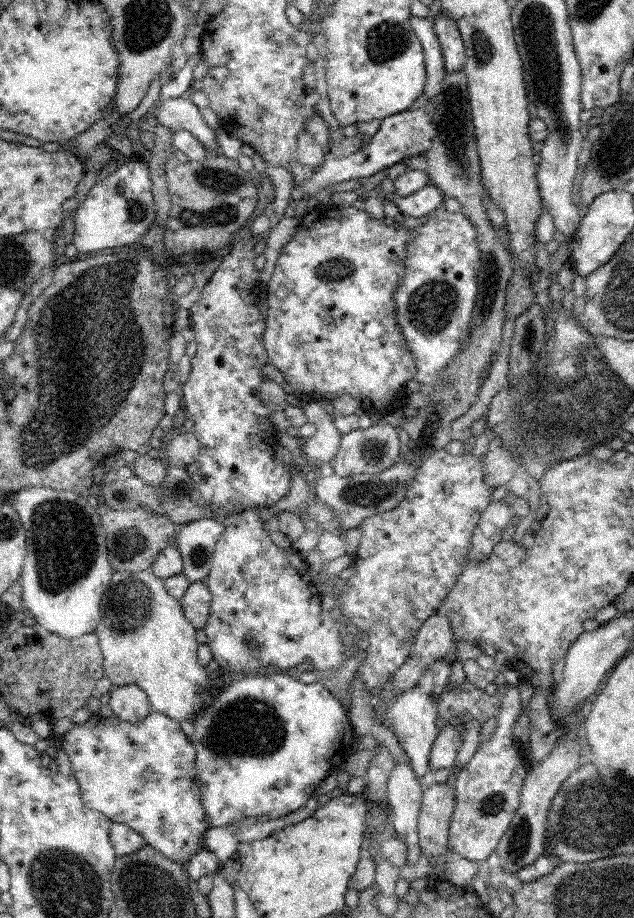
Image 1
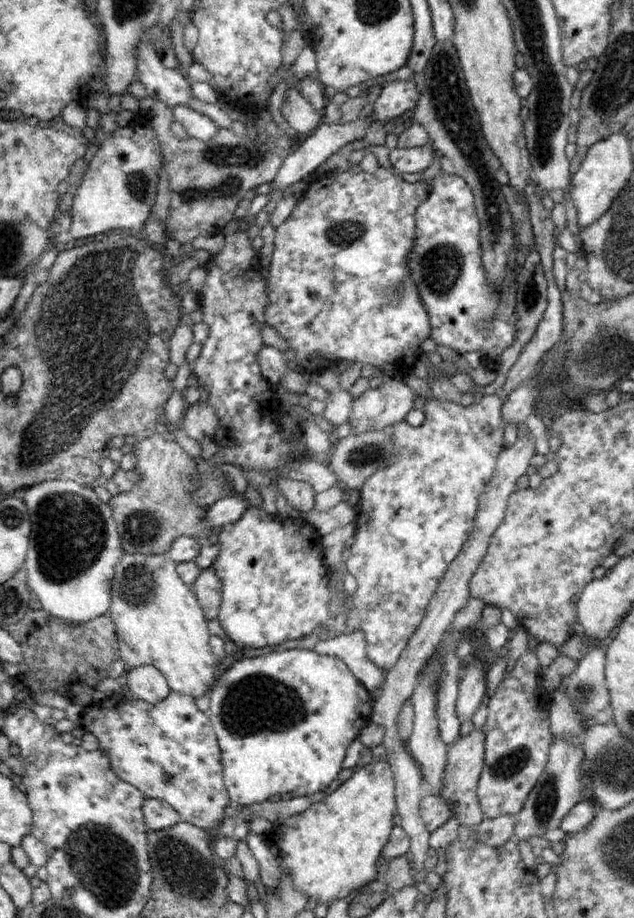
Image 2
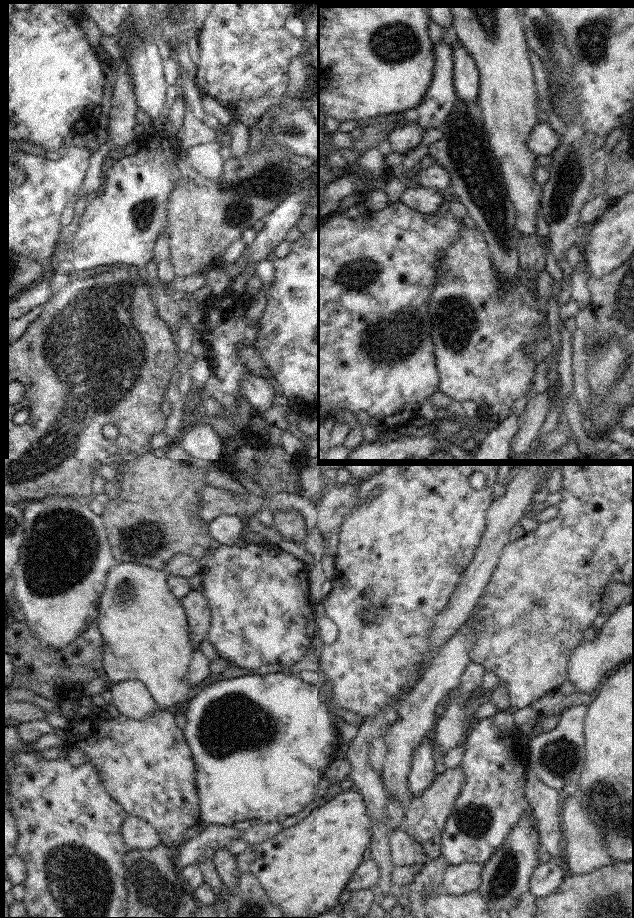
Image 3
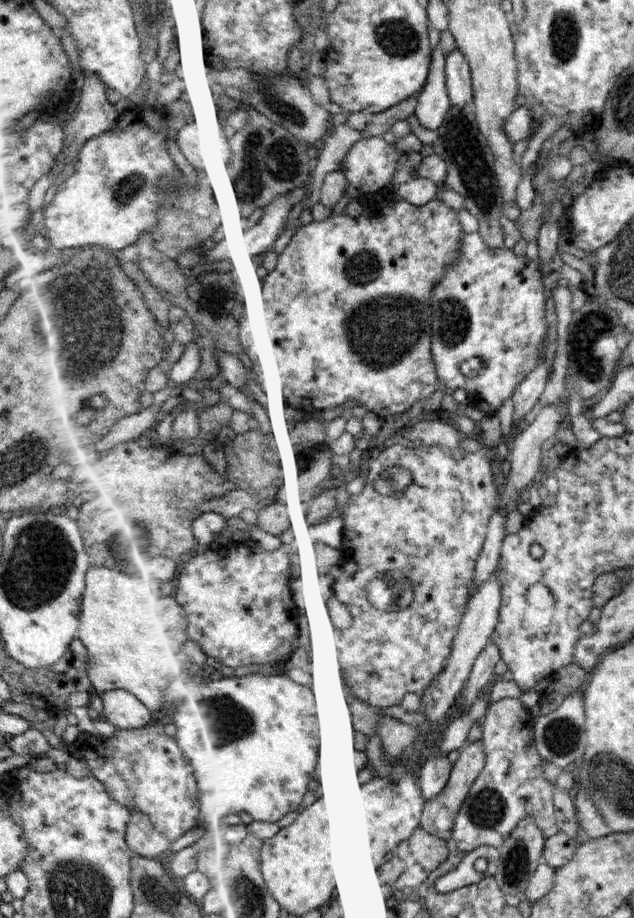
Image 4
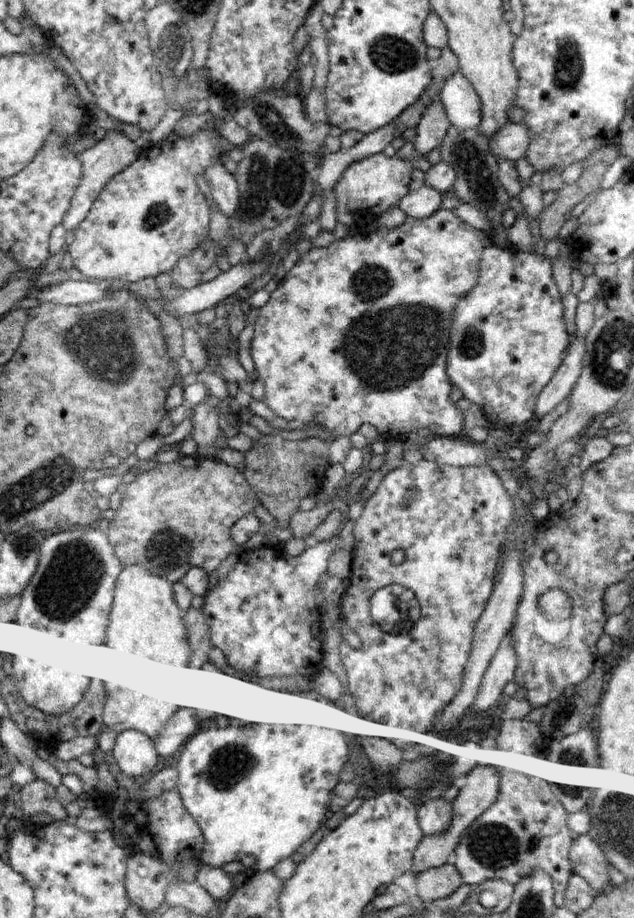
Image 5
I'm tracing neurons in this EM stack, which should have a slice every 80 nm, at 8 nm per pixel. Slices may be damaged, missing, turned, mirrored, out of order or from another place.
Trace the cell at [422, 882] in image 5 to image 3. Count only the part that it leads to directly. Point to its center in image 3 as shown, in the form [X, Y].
[405, 849]

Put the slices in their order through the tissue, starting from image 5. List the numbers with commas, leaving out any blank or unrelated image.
5, 4, 3, 2, 1

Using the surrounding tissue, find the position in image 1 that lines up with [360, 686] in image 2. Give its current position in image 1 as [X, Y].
[338, 716]

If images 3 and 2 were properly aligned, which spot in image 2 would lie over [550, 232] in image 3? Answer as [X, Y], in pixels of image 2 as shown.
[536, 177]

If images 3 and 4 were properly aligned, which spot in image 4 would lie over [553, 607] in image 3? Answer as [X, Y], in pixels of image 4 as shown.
[552, 598]

